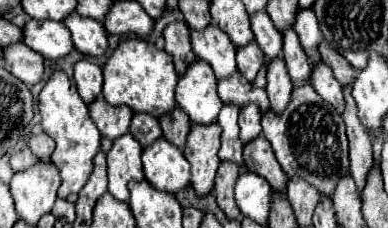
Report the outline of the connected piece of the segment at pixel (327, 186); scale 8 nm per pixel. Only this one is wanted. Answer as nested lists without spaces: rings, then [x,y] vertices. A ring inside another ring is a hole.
[[[312,85],[294,87],[290,107],[286,107],[286,111],[282,115],[274,115],[272,111],[262,115],[262,135],[270,141],[270,145],[274,149],[274,155],[276,155],[278,163],[282,165],[284,173],[288,177],[302,177],[312,187],[316,187],[320,191],[320,195],[332,195],[338,181],[348,175],[350,159],[348,159],[348,137],[346,137],[344,119],[334,107],[330,107],[330,103],[326,103],[316,93],[316,89]]]

